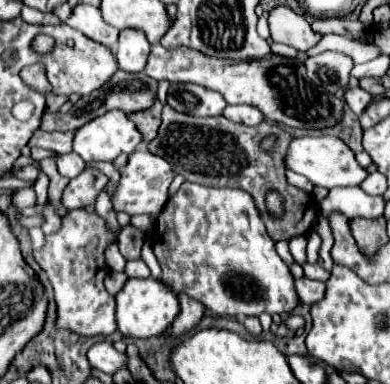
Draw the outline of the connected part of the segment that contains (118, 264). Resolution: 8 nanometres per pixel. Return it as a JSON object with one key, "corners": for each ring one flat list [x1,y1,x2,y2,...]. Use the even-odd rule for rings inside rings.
{"corners":[[111,244,109,250,107,250,107,266,109,266,111,270,115,270,115,272,123,272,123,270,125,270,125,262,127,262,127,260,121,256,117,244]]}

